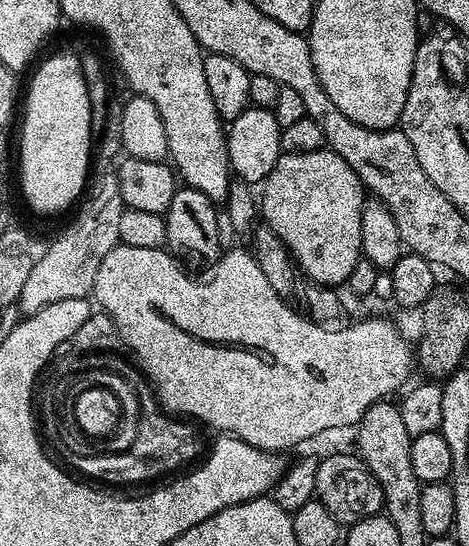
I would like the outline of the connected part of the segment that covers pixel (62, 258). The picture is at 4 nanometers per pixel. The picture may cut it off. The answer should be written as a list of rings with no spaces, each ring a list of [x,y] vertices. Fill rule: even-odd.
[[[112,173],[95,179],[96,176],[91,180],[86,194],[79,200],[75,208],[76,216],[49,245],[48,252],[39,256],[30,269],[30,277],[18,300],[18,307],[24,310],[25,316],[38,313],[38,309],[46,309],[46,305],[54,305],[54,301],[88,299],[93,294],[92,286],[98,277],[98,265],[102,265],[102,257],[106,257],[106,253],[110,253],[110,249],[120,243],[118,224],[122,221],[122,213],[126,208],[118,189],[118,181]]]

